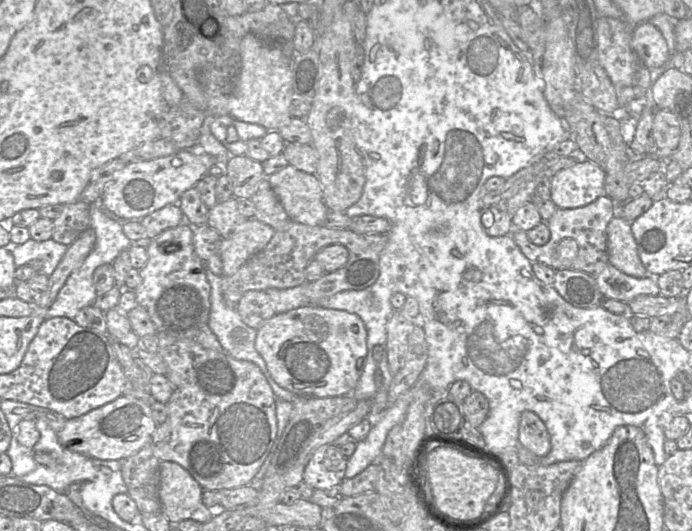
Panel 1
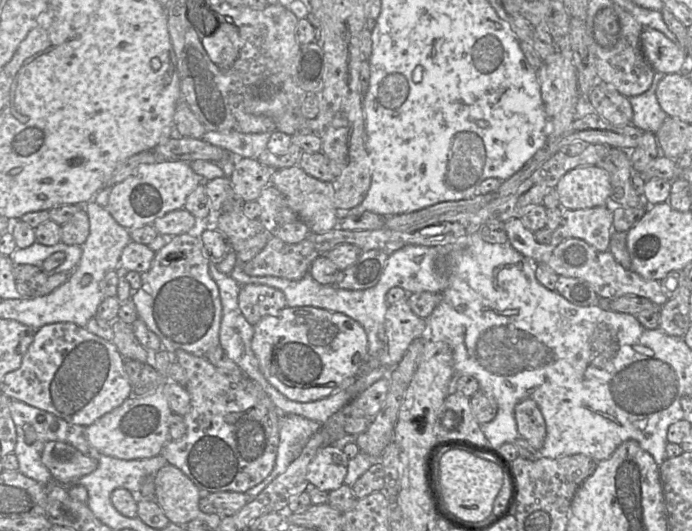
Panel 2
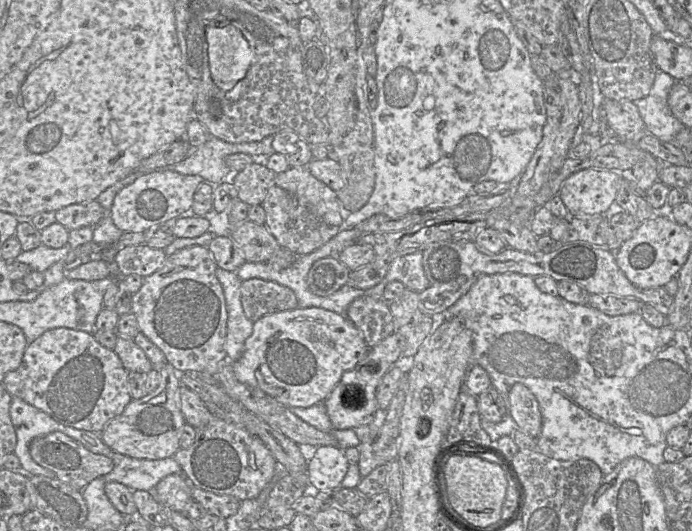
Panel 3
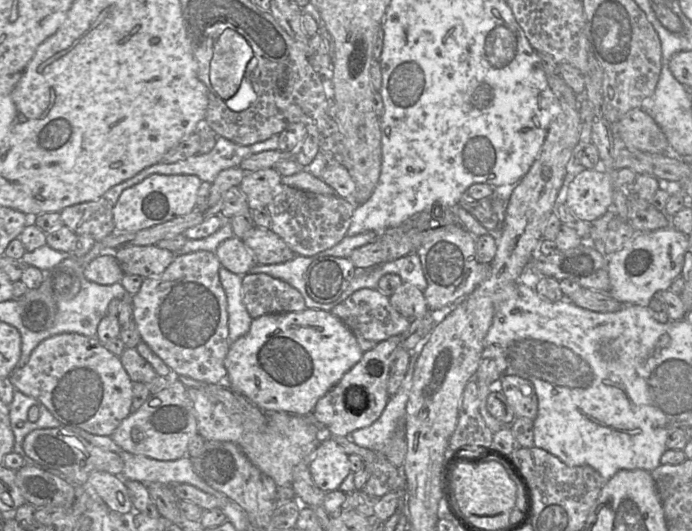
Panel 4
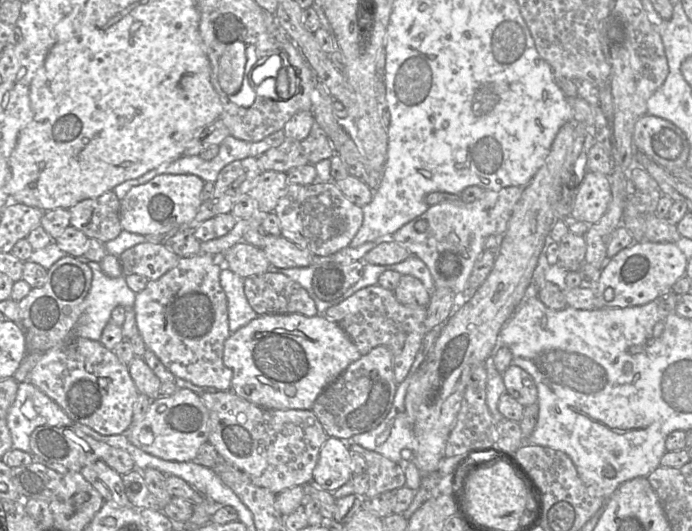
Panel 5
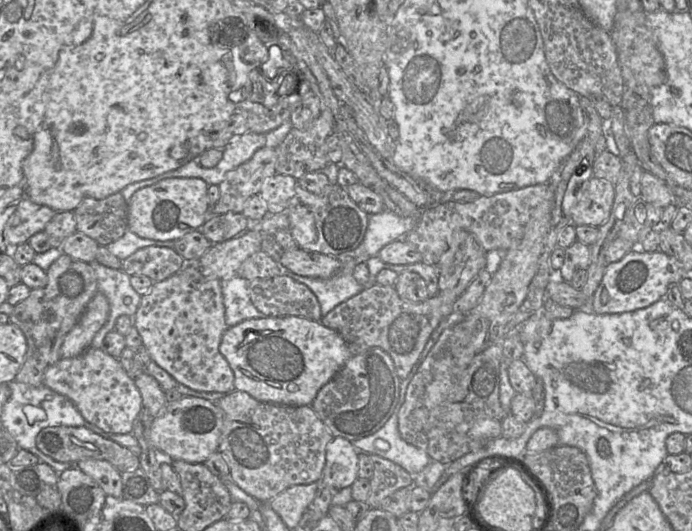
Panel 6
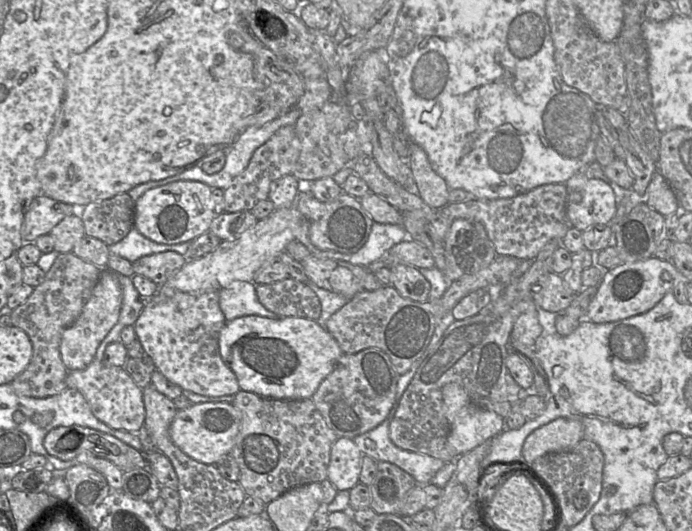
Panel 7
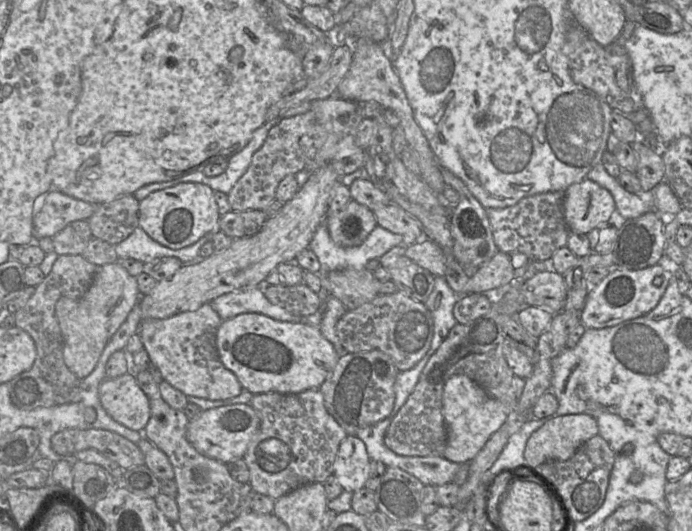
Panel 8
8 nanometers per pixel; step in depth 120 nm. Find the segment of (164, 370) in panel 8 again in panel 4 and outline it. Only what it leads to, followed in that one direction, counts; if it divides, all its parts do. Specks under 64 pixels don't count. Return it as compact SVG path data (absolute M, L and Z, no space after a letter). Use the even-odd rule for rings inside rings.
M196 251L176 255L166 270L157 276L144 278L140 290L131 296L133 320L144 341L174 375L182 375L197 381L219 384L227 380L225 358L229 350L227 297L219 278L221 263L215 253Z

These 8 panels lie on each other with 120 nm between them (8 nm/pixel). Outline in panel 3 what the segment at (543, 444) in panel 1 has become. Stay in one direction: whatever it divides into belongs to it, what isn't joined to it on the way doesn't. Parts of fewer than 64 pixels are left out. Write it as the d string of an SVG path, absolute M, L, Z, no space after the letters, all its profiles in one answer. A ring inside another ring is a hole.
M516 383L507 394L509 414L517 427L530 436L537 438L541 431L541 412L538 401L524 384Z

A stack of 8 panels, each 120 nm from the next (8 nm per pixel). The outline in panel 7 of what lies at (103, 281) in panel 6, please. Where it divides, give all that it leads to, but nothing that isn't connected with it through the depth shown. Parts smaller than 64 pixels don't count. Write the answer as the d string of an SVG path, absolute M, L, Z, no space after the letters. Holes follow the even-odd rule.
M117 274L117 279L122 288L122 305L118 322L110 330L97 348L94 359L103 360L106 347L113 342L120 340L120 333L126 326L132 326L140 316L146 299L143 299L135 288L132 277Z

